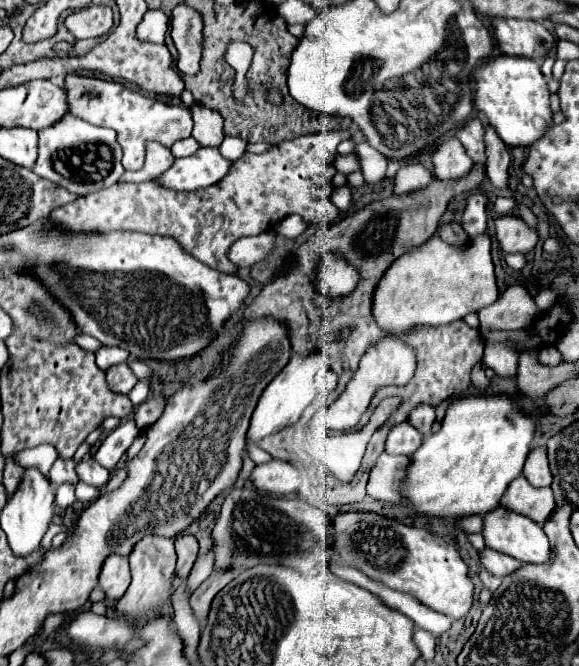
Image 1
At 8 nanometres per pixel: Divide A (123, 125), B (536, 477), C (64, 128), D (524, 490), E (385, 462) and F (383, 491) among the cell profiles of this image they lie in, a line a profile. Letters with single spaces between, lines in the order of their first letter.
A
B
C
D
E F

